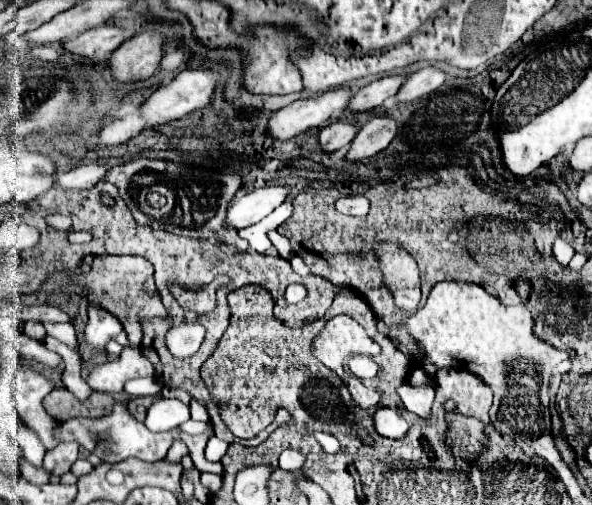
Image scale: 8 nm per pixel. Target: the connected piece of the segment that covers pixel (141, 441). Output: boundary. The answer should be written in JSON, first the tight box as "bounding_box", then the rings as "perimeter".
{"bounding_box":[55,404,171,464],"perimeter":[[[121,404],[115,406],[113,414],[103,416],[103,418],[71,418],[57,428],[55,436],[61,442],[77,440],[87,452],[91,452],[91,454],[99,456],[103,462],[111,462],[111,464],[121,462],[125,458],[139,458],[145,462],[157,462],[171,448],[171,430],[161,432],[161,434],[151,432],[145,424],[137,422]]]}

